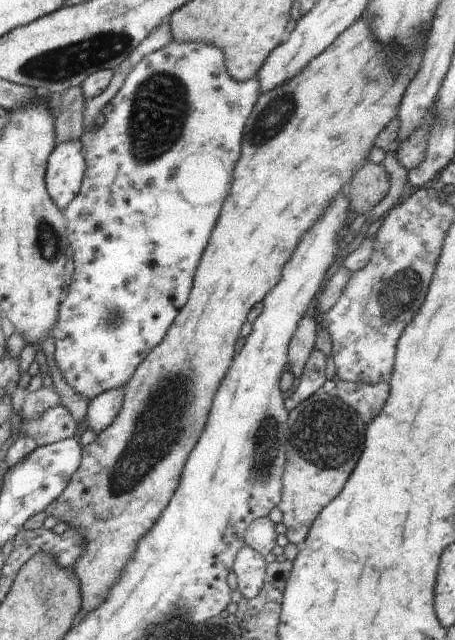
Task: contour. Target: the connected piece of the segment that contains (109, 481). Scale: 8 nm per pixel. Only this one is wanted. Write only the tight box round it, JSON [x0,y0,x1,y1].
[45,17,431,621]

